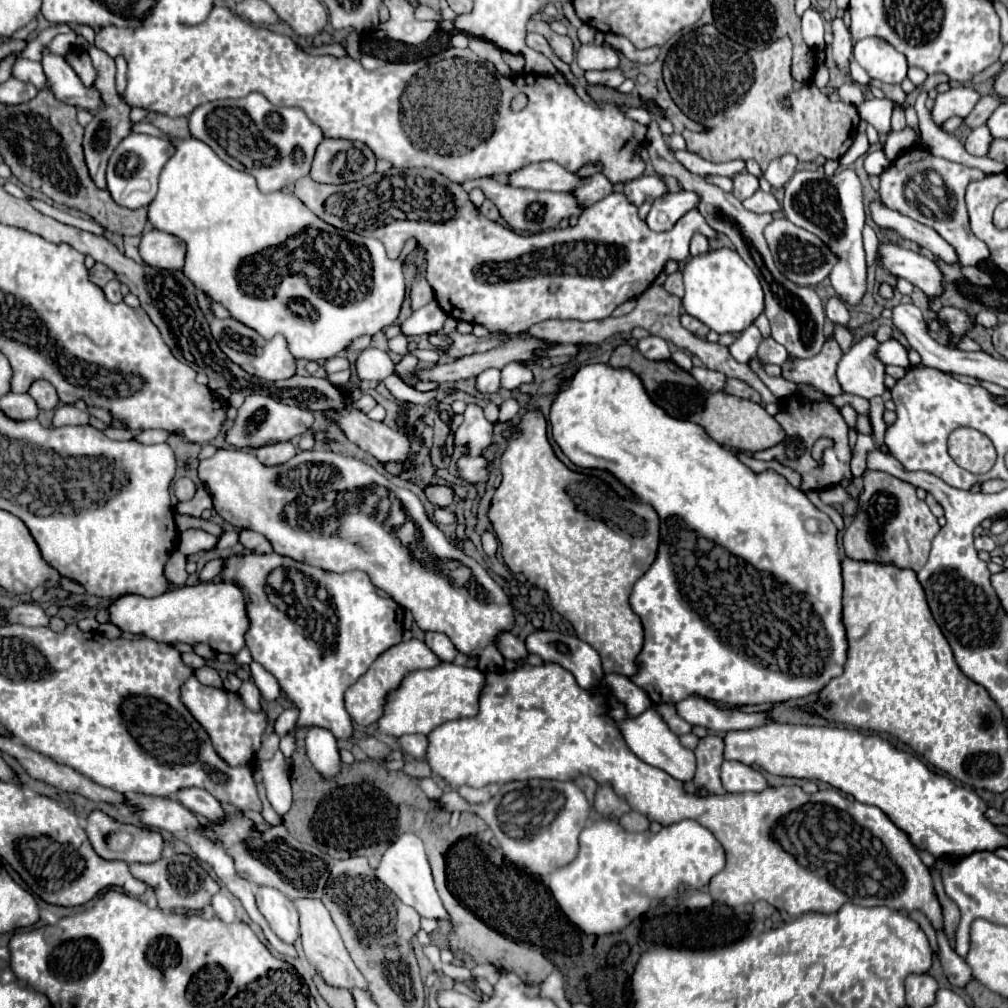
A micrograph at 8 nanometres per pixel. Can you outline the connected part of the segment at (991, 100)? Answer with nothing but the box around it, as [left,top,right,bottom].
[965,95,1001,129]

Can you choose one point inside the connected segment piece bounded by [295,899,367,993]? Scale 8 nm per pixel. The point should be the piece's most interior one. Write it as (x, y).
(323, 945)

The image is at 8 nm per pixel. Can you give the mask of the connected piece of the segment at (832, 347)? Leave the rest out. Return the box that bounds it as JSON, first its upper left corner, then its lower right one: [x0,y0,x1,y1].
[787,339,843,399]

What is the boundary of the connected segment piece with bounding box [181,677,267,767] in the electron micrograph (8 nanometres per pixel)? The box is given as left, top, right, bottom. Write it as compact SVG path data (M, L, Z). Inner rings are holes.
M189 677L181 687L181 701L191 711L191 715L205 727L205 731L213 741L215 751L227 765L231 767L247 765L259 753L261 735L267 729L267 713L263 709L251 711L243 705L243 699L239 697L239 693L201 685L195 677Z

